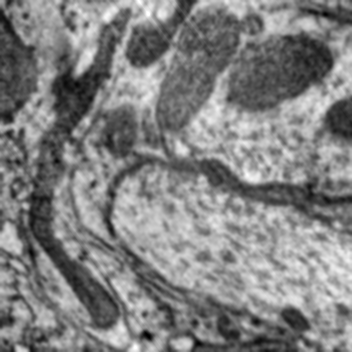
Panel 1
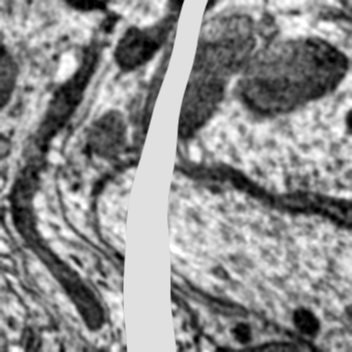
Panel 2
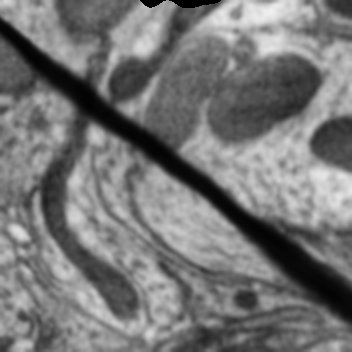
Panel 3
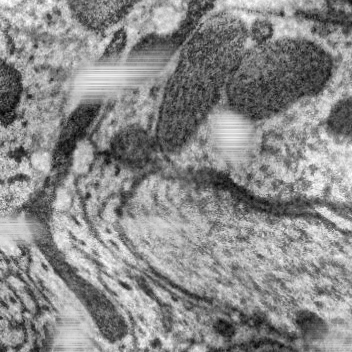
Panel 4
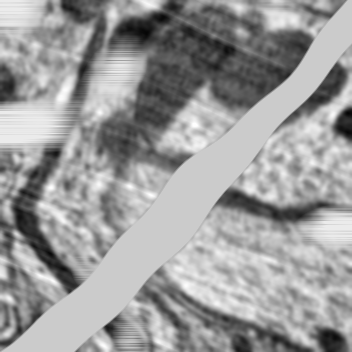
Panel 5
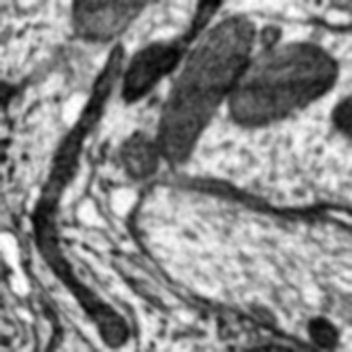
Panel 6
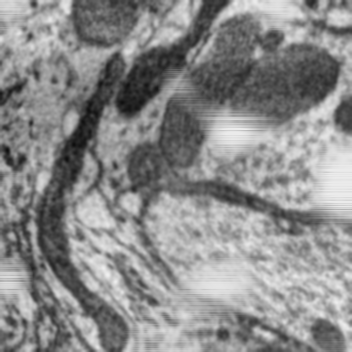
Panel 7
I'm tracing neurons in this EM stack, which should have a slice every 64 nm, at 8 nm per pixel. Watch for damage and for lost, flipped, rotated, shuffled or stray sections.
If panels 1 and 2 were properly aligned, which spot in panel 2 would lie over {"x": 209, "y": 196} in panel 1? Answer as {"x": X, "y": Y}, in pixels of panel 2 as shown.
{"x": 228, "y": 199}

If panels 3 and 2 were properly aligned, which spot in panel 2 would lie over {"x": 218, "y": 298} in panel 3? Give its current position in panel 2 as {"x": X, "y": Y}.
{"x": 220, "y": 328}

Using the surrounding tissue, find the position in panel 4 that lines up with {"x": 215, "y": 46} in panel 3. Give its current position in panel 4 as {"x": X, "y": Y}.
{"x": 231, "y": 23}

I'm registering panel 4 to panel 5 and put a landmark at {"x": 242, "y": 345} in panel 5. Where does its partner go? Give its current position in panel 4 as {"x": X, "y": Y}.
{"x": 225, "y": 328}

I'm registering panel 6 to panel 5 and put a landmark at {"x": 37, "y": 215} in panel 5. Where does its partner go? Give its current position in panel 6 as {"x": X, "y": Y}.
{"x": 54, "y": 231}

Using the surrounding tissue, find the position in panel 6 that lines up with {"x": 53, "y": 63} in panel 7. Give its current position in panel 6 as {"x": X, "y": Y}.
{"x": 53, "y": 63}

